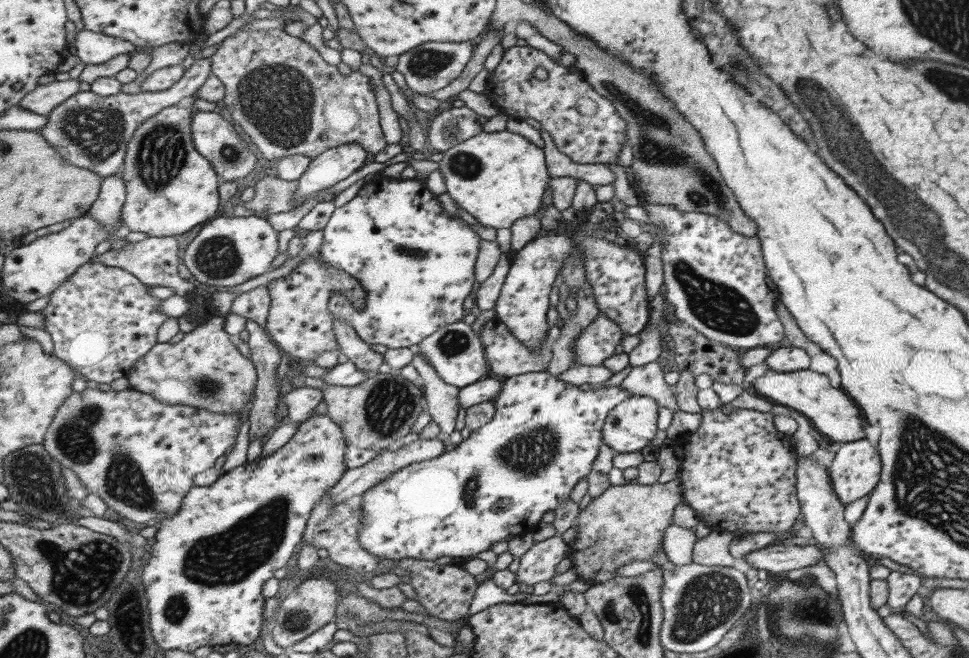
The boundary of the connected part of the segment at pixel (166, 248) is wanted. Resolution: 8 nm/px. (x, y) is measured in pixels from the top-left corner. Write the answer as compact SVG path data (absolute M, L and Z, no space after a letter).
M175 236L169 238L147 237L143 241L127 245L123 250L110 250L100 256L95 256L91 258L90 262L123 268L151 287L175 288L180 297L187 298L195 292L190 282L179 276L179 242Z

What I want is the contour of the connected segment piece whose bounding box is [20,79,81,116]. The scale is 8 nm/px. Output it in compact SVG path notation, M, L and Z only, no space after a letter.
M78 79L52 81L39 85L37 89L31 91L23 98L20 105L37 114L48 116L59 105L62 105L69 98L74 97L78 92L81 92Z

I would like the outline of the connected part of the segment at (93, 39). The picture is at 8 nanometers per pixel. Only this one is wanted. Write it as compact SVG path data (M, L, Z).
M86 28L77 31L74 46L77 56L85 65L103 64L116 56L137 50L131 41L99 34Z

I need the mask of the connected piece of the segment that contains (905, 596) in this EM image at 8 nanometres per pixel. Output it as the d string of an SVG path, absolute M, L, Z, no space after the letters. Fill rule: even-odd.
M891 570L884 580L887 585L887 606L891 607L892 612L904 610L906 602L921 589L919 577L914 574L905 574Z

